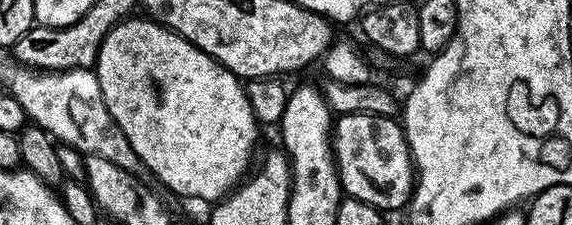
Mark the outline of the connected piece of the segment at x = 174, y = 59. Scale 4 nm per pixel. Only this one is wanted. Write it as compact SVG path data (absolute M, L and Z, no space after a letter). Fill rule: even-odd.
M127 19L120 22L106 36L100 47L96 72L100 91L104 95L104 103L112 115L112 119L116 119L120 131L124 131L128 143L132 143L136 155L140 155L140 159L151 174L154 172L172 192L179 193L182 197L199 197L202 201L217 203L223 200L247 176L248 170L246 168L249 167L250 160L254 157L254 144L258 141L260 124L254 116L252 103L249 102L249 97L246 94L246 85L232 71L228 71L216 59L212 59L204 51L197 49L192 42L184 40L180 34L167 29L164 25L159 25L153 19L134 20Z

